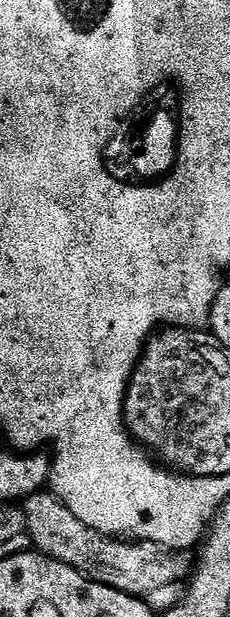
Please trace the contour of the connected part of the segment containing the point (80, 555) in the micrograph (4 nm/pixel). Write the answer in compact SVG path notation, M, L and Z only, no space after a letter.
M42 490L31 493L30 496L25 497L23 507L27 514L27 526L29 527L27 536L28 539L33 539L32 547L36 551L43 556L50 556L52 560L58 560L71 566L88 580L94 580L103 586L111 586L120 592L146 598L153 590L162 589L163 586L172 583L188 581L194 571L195 556L192 551L164 548L161 544L152 544L150 540L130 542L125 538L114 538L103 534L99 530L87 526L87 522L75 518L75 514L71 514L71 510L67 510L65 503L58 496L53 495L52 491Z

